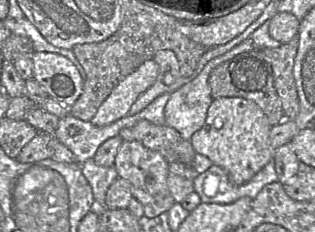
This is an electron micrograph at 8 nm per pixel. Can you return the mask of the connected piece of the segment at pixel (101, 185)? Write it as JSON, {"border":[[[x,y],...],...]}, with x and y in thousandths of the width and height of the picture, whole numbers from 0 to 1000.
{"border":[[[295,681],[273,690],[260,707],[257,728],[292,810],[302,858],[286,909],[317,931],[324,914],[340,901],[330,888],[330,862],[343,810],[378,767],[371,733],[362,716],[314,716],[295,694]]]}

